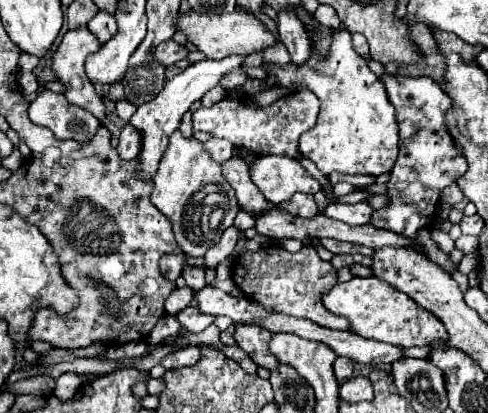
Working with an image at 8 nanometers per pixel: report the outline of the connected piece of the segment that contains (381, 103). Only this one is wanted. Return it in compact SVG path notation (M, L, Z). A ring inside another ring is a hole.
M349 30L331 32L331 46L325 56L313 46L309 60L301 66L287 62L263 64L263 68L267 72L267 78L263 80L267 88L279 86L285 90L311 90L317 94L321 102L317 124L301 134L299 150L303 156L311 158L325 176L331 172L371 176L391 172L399 154L395 110L387 100L381 78L369 70L367 58L353 50Z

